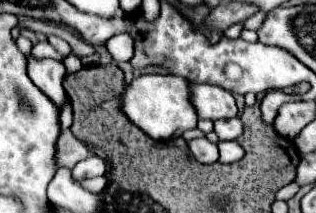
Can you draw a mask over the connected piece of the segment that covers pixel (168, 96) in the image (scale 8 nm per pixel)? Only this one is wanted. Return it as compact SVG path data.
M147 74L135 78L121 94L123 114L153 140L167 140L177 130L179 136L197 126L197 114L187 98L189 82L175 74Z

